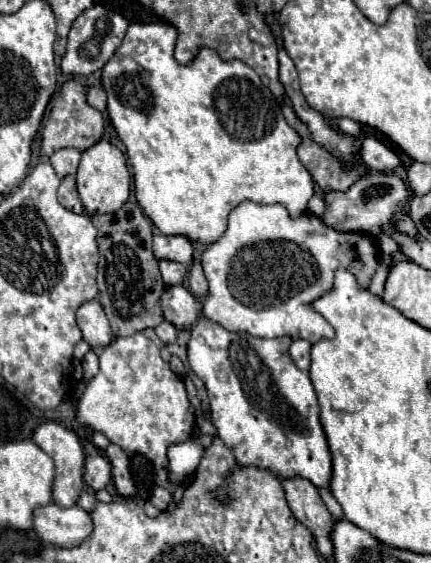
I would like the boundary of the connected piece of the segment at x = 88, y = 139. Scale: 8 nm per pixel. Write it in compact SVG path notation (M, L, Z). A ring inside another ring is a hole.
M67 80L57 92L49 118L43 126L41 154L51 156L55 150L61 150L61 148L77 148L83 152L89 146L97 144L103 138L103 134L105 134L105 120L99 110L87 104L87 86L83 86L77 80Z

